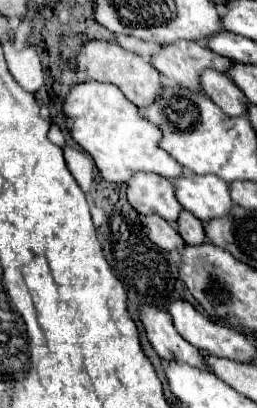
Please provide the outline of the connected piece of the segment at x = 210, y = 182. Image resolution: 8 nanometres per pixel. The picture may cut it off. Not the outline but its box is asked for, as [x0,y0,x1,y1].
[172,172,232,222]

